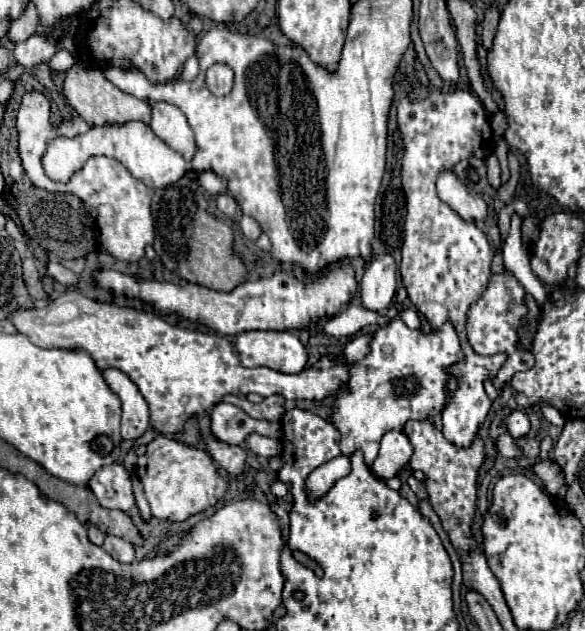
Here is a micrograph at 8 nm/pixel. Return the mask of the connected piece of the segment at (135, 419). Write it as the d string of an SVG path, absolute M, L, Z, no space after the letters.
M109 368L103 372L105 382L109 388L121 398L123 418L121 418L121 438L123 440L137 440L149 428L149 406L141 396L139 388L119 370Z

